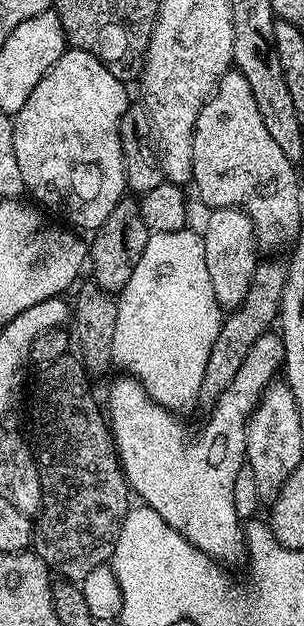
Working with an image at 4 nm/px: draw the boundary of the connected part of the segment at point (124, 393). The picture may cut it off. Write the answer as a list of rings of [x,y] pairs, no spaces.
[[[269,329],[250,345],[248,360],[238,369],[230,389],[215,400],[216,408],[197,439],[191,439],[176,420],[179,418],[155,403],[137,379],[119,377],[108,387],[106,422],[131,494],[135,498],[137,495],[143,506],[154,509],[166,525],[189,539],[199,551],[224,565],[246,555],[246,531],[234,509],[234,481],[246,465],[248,419],[283,365],[284,340]]]

